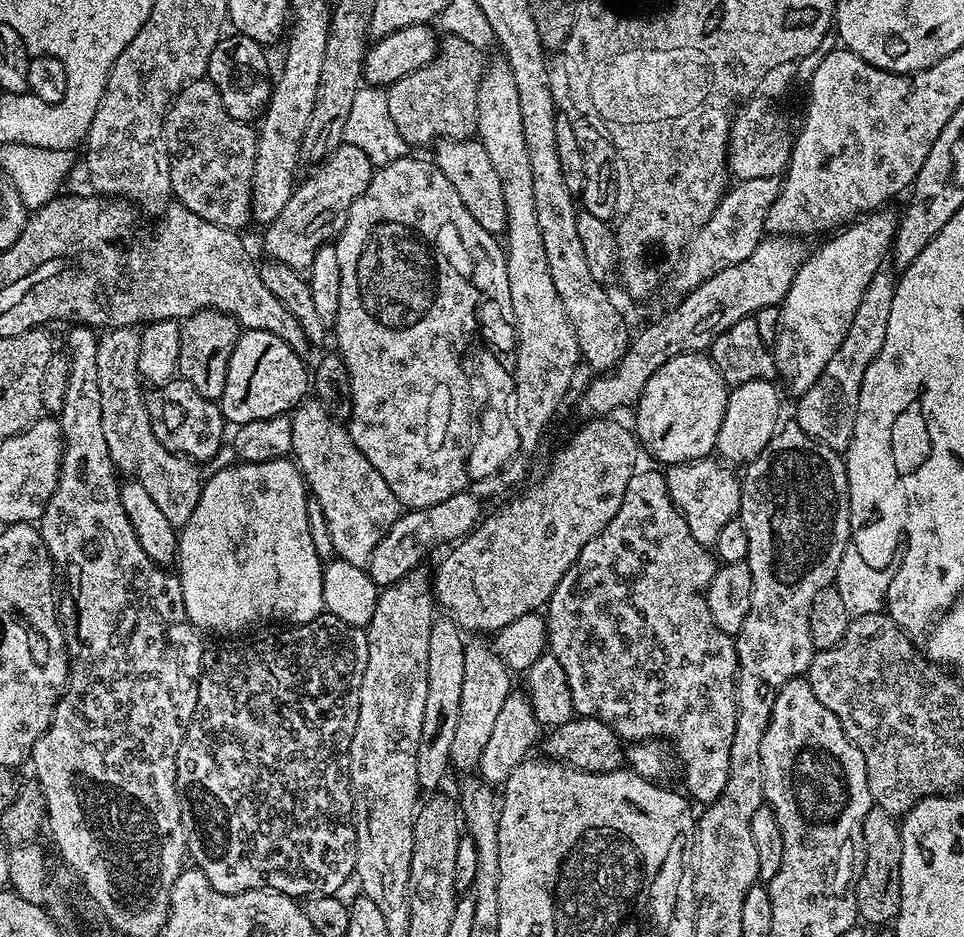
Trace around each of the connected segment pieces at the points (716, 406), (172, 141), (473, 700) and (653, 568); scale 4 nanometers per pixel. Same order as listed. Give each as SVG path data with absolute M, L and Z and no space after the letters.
M687 352L678 358L670 358L666 366L662 366L646 382L640 399L634 405L636 411L636 428L634 435L639 447L644 448L657 460L660 466L684 464L688 460L703 460L716 452L718 430L722 426L722 418L726 414L729 385L724 383L722 374L712 364L707 355L699 352Z
M206 78L189 81L164 117L171 193L177 203L223 228L241 230L252 220L252 179L257 129L230 118L217 87Z
M472 638L465 643L466 675L462 677L462 711L458 714L458 727L454 742L450 746L450 764L453 769L461 768L464 774L470 768L475 769L482 758L482 749L494 731L494 721L502 711L502 702L506 702L508 693L513 691L513 677L510 669L504 665L495 647L484 638Z
M643 470L633 472L626 486L626 494L622 494L622 506L618 506L618 514L614 514L614 518L610 518L607 526L594 538L590 538L586 546L582 546L582 554L578 554L570 570L562 574L562 582L558 582L554 594L546 605L547 647L551 654L558 658L559 665L566 672L576 716L598 718L609 724L624 742L643 742L659 738L669 745L672 743L676 747L676 756L680 759L680 768L684 771L683 791L697 805L700 803L700 806L707 806L714 803L718 794L722 794L722 789L726 786L726 778L730 774L730 742L734 738L734 726L738 722L736 641L722 630L718 630L718 626L714 626L714 618L710 618L708 587L716 573L718 561L705 545L694 542L694 534L690 534L690 526L686 526L686 518L682 518L676 503L670 498L664 481L664 472L656 471L658 472L643 472Z

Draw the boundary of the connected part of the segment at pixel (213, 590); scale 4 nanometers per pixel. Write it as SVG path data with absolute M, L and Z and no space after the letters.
M291 459L271 460L270 462L254 462L245 464L237 462L226 470L212 472L203 481L200 490L200 501L190 514L190 522L178 532L178 575L182 586L182 598L186 602L186 614L197 630L208 632L244 632L255 624L280 624L276 626L295 626L309 624L317 620L325 611L322 582L324 581L325 565L318 558L318 550L314 550L314 542L310 539L310 518L308 517L308 501L310 493L306 487L303 472L296 467Z

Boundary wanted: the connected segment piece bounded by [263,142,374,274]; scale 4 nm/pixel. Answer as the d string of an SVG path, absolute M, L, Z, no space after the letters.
M345 142L337 143L334 150L309 171L312 173L292 189L284 215L274 218L263 229L267 255L298 273L307 273L316 251L324 244L335 241L346 226L350 206L354 206L366 186L370 186L373 171L374 165L365 151Z

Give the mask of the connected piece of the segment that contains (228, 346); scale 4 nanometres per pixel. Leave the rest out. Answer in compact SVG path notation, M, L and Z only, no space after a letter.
M203 308L180 324L182 347L178 350L179 379L190 382L198 394L207 400L219 401L222 390L226 390L226 374L230 366L230 354L241 334L240 323L228 312L219 312L213 308Z

